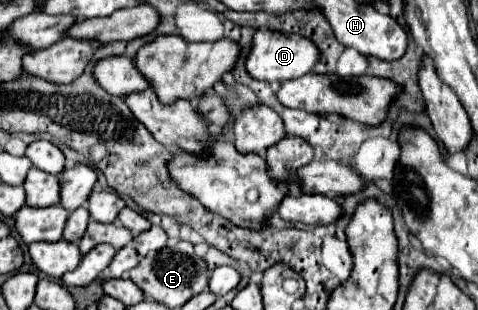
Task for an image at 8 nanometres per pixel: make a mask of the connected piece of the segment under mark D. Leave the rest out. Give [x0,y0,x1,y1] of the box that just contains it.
[245,29,319,83]

